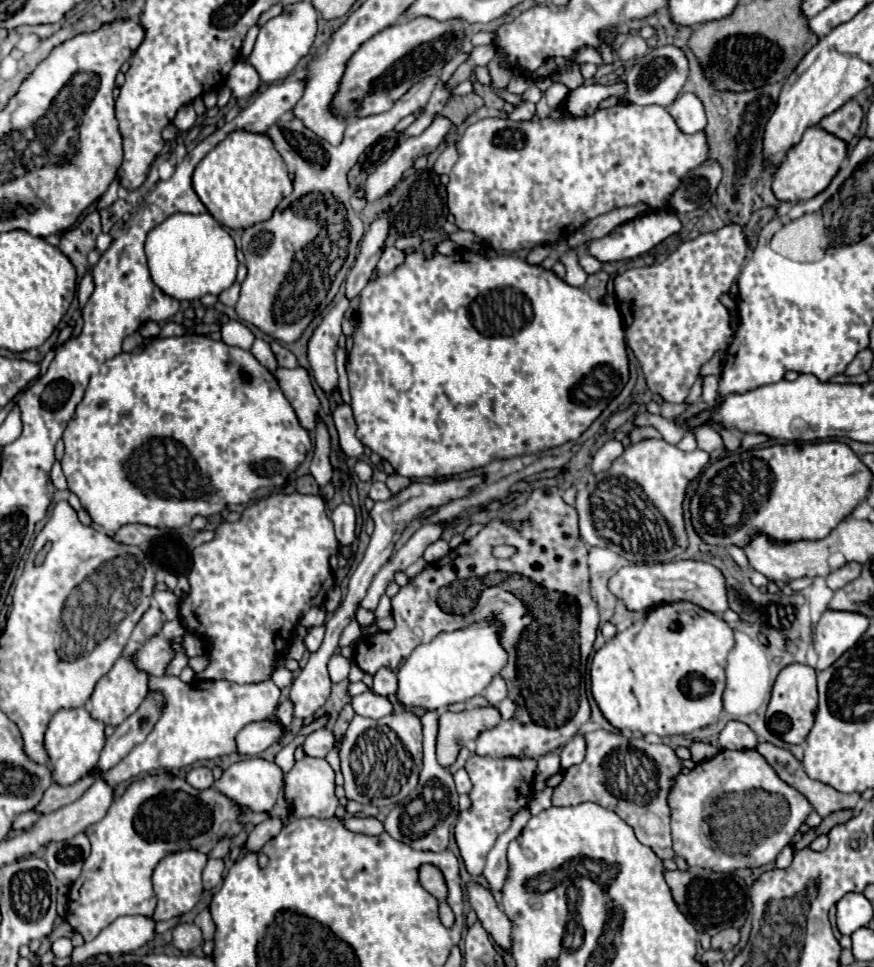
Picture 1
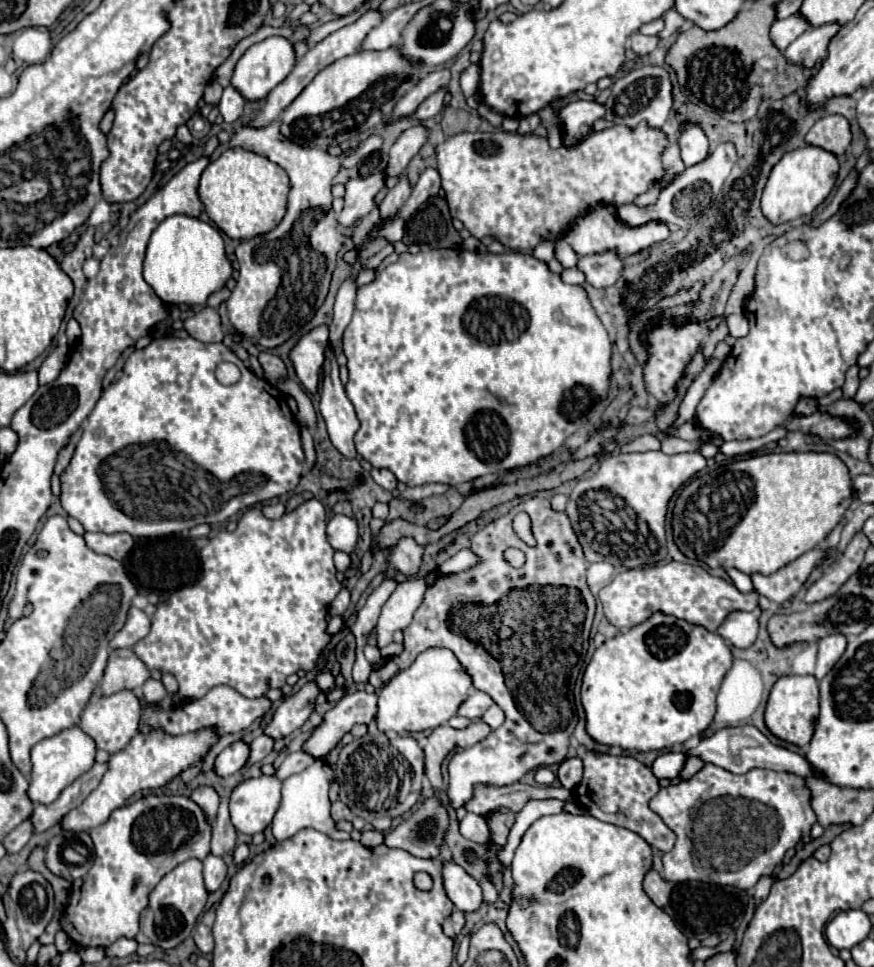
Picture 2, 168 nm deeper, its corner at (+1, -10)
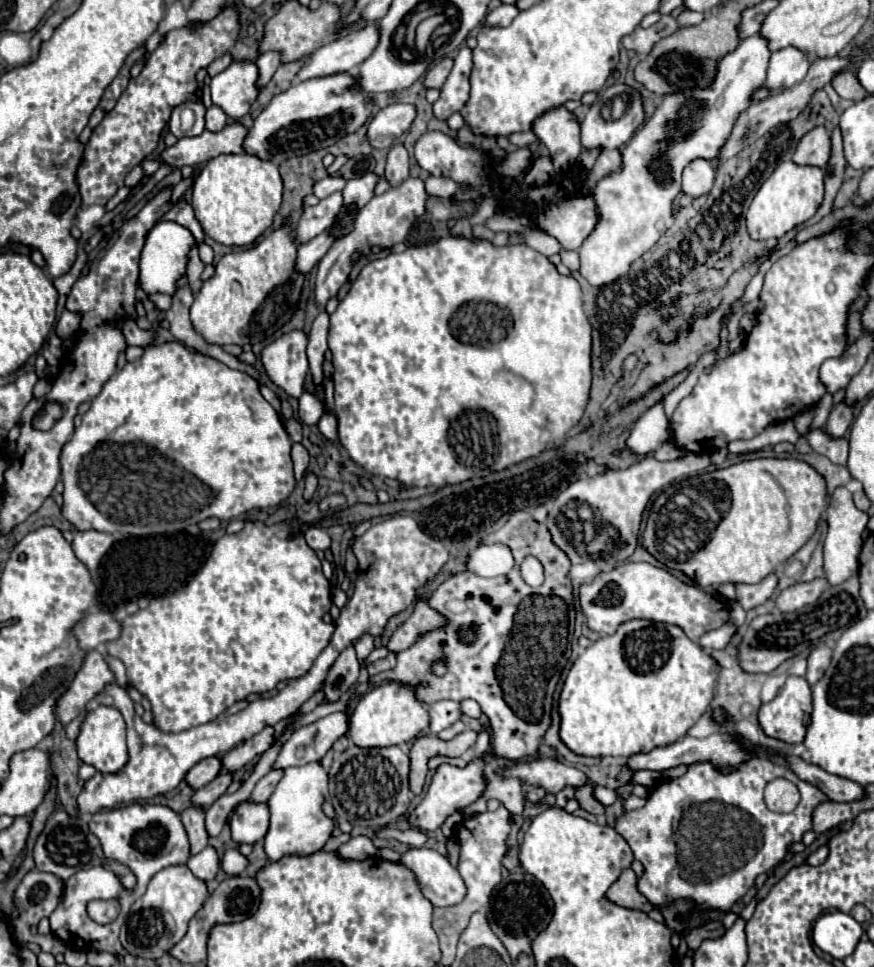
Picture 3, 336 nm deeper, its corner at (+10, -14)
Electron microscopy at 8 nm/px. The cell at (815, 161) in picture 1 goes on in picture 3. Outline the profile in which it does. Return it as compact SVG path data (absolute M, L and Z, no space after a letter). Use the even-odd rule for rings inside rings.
M792 161L780 163L776 171L762 183L758 189L748 215L746 227L752 239L766 241L766 239L780 239L784 233L796 229L798 225L806 223L814 217L816 209L822 205L824 197L824 171L818 167L802 167Z

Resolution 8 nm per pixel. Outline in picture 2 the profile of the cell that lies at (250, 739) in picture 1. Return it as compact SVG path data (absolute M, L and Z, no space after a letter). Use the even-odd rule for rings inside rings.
M243 739L231 743L215 759L215 773L221 775L221 777L227 777L227 775L237 773L249 761L249 753L251 753L251 747Z

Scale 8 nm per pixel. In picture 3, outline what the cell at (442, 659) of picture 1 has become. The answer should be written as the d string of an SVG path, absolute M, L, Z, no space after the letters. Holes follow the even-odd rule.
M386 683L368 691L354 707L348 721L348 737L356 747L390 747L416 739L426 733L430 717L426 715L426 703L414 697L414 687L402 687L402 683Z

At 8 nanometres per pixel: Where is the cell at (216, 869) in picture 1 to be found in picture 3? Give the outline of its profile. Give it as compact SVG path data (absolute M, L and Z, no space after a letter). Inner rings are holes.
M204 847L198 855L188 859L188 869L202 881L212 881L220 869L220 857L214 847Z

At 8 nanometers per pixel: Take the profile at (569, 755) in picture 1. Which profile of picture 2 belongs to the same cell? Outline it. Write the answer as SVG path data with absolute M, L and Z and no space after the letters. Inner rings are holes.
M571 757L571 759L565 759L561 765L559 765L559 771L557 771L557 779L561 781L561 785L565 789L575 789L575 785L581 781L583 777L583 763L577 759L577 757Z

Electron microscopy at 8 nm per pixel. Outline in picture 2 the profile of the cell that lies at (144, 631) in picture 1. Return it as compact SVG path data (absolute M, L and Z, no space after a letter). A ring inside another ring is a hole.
M131 607L125 627L111 641L111 649L133 647L137 641L141 641L149 633L149 629L151 629L151 617L145 615L145 611Z

